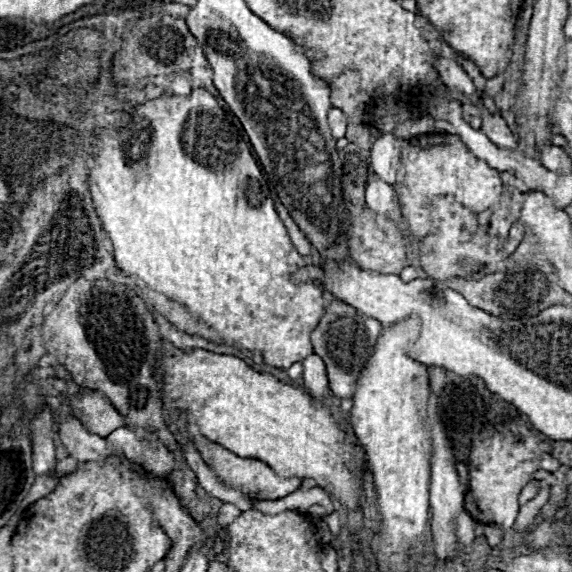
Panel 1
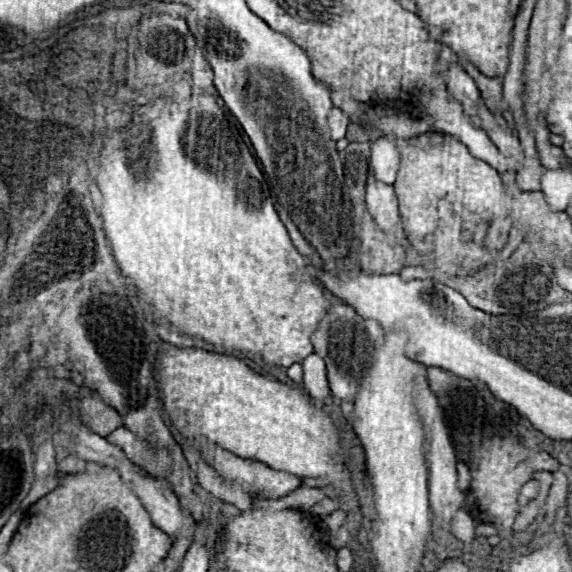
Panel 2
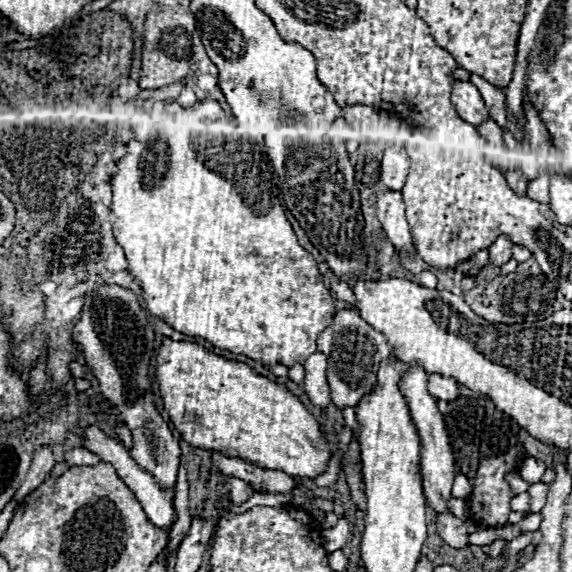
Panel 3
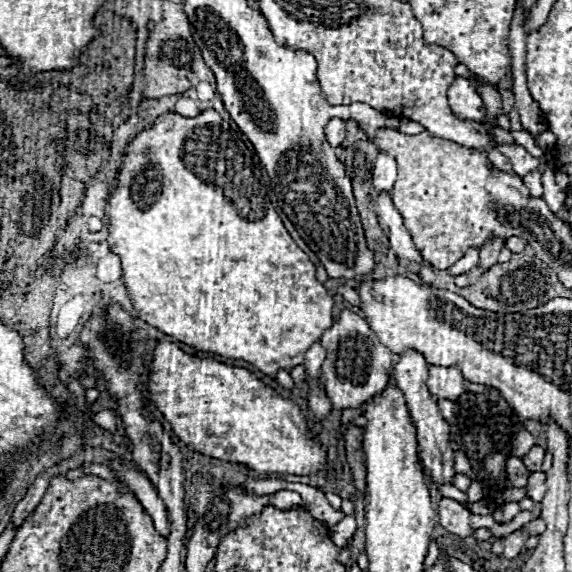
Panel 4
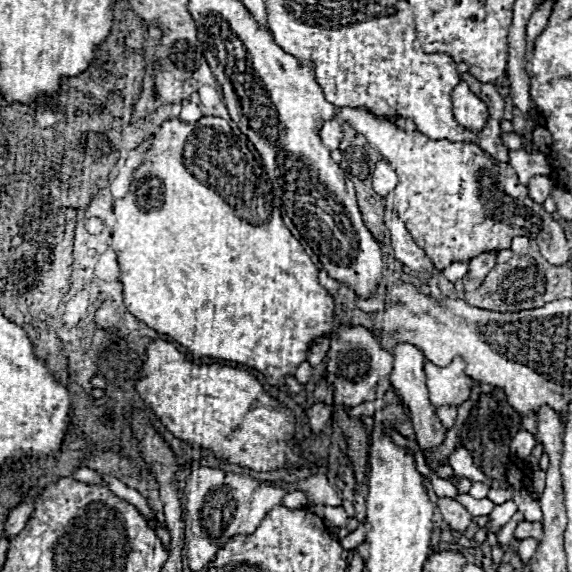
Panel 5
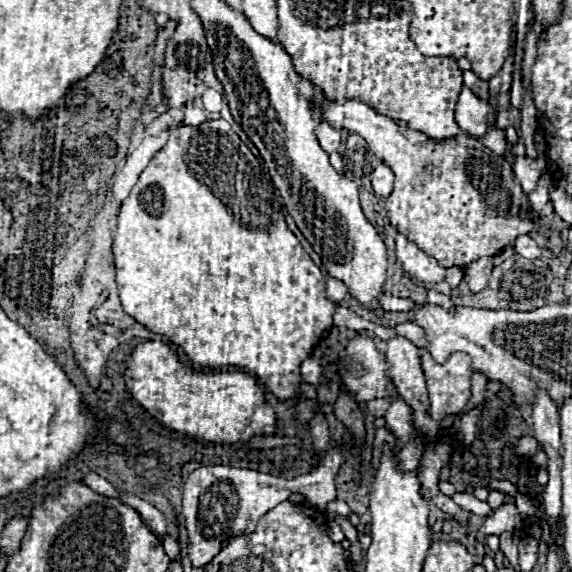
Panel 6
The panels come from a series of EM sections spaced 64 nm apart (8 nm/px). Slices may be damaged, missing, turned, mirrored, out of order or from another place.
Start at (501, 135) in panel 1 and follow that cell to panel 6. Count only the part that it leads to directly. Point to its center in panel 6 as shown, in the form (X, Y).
(528, 171)

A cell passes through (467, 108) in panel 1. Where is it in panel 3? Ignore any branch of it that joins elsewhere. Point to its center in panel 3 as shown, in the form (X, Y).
(491, 132)

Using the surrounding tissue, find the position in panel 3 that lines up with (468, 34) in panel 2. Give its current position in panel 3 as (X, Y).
(474, 42)

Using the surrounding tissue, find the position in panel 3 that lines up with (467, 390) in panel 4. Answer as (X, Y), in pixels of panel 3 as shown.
(467, 398)

